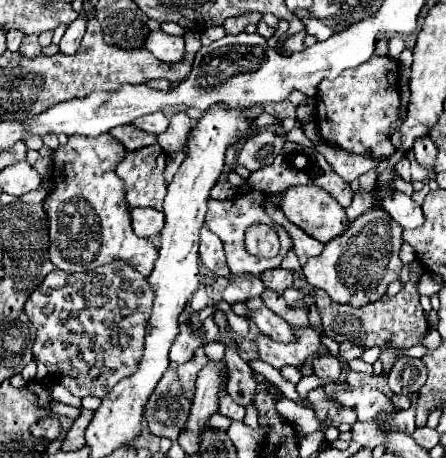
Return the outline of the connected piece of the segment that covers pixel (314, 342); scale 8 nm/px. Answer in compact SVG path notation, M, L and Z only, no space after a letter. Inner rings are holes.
M291 327L295 341L291 343L281 343L275 341L267 335L257 335L253 339L253 345L259 353L259 359L273 365L275 369L281 369L285 365L303 365L309 357L317 355L317 351L321 349L321 337L309 329L309 327Z

